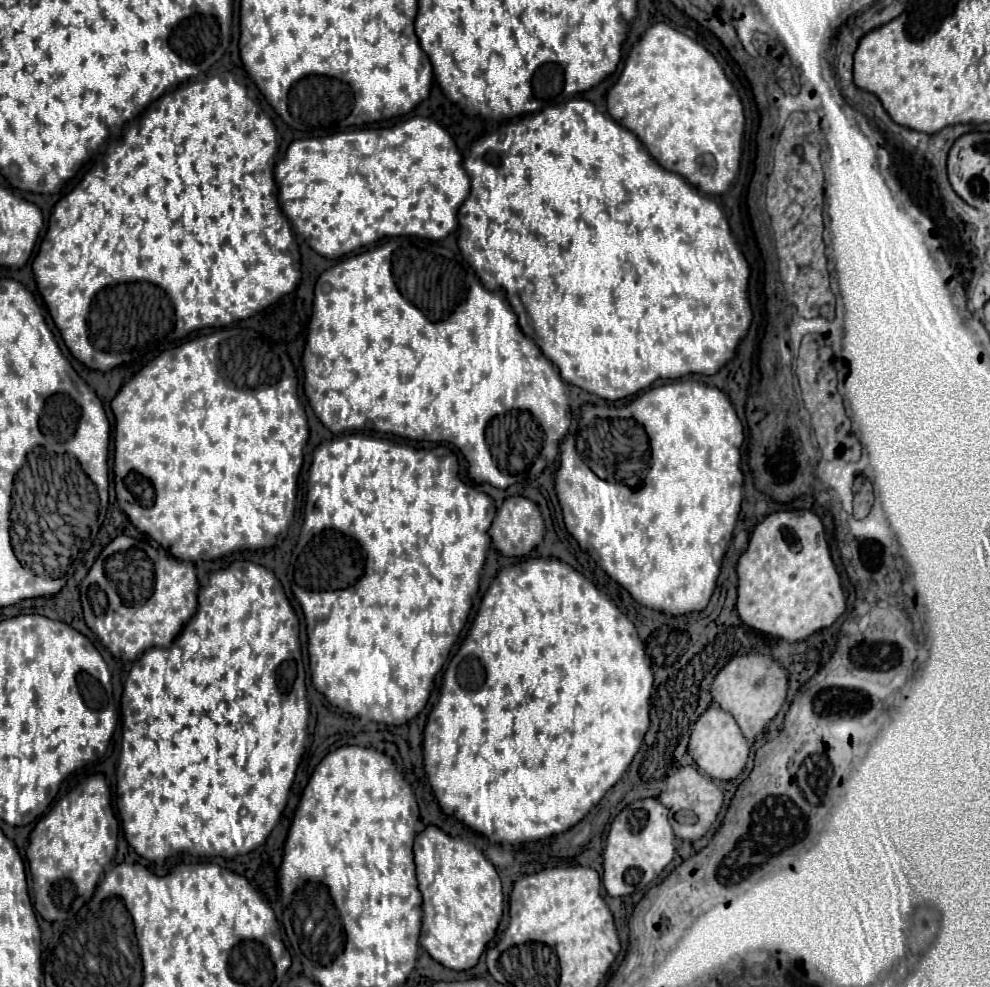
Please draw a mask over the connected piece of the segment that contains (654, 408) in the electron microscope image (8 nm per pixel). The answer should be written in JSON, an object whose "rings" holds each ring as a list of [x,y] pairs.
{"rings":[[[685,379],[685,381],[675,381],[659,387],[651,387],[643,393],[639,393],[633,401],[625,405],[597,405],[597,403],[585,403],[573,419],[573,425],[565,439],[559,443],[559,469],[555,475],[555,491],[559,505],[563,509],[563,519],[567,531],[573,535],[573,539],[581,545],[583,551],[587,551],[601,567],[603,571],[615,579],[619,585],[623,585],[631,597],[655,611],[663,613],[691,613],[691,611],[701,611],[707,607],[717,577],[719,577],[719,567],[721,559],[725,555],[727,543],[733,535],[733,527],[737,523],[737,515],[741,509],[741,499],[743,499],[743,475],[739,469],[739,459],[741,459],[741,443],[743,443],[743,425],[729,401],[729,397],[707,383]]]}

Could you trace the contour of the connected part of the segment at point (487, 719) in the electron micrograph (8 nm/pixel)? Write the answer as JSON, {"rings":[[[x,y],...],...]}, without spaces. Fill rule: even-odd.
{"rings":[[[529,557],[525,561],[503,567],[485,591],[479,609],[481,611],[477,611],[477,617],[473,619],[463,645],[453,655],[443,673],[439,701],[429,713],[423,729],[423,761],[427,779],[433,787],[435,799],[447,815],[455,815],[467,827],[497,843],[515,845],[563,833],[577,825],[589,813],[589,809],[595,807],[601,797],[623,777],[643,743],[643,735],[649,729],[649,697],[653,689],[649,659],[645,655],[639,633],[627,615],[621,613],[619,607],[607,599],[587,577],[583,577],[583,573],[575,571],[571,565],[559,559]]]}

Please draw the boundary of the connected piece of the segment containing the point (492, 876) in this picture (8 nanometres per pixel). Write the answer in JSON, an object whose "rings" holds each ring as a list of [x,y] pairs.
{"rings":[[[427,825],[413,843],[415,875],[423,893],[421,945],[441,965],[463,971],[473,967],[493,939],[503,913],[503,891],[495,867],[471,843]]]}

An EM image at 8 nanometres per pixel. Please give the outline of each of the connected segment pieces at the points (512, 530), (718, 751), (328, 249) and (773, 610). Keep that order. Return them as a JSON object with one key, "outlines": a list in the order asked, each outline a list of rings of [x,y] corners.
{"outlines":[[[[507,497],[491,525],[493,545],[507,557],[529,555],[543,541],[543,517],[527,497]]],[[[711,703],[709,709],[693,725],[691,739],[689,739],[689,753],[691,753],[693,761],[697,763],[697,767],[701,771],[705,771],[709,777],[721,779],[721,781],[731,781],[737,775],[741,775],[741,771],[745,769],[747,757],[749,757],[749,743],[743,737],[741,729],[735,723],[735,719],[731,717],[731,713],[727,713],[719,705]]],[[[411,117],[393,127],[297,139],[275,165],[275,183],[279,205],[291,221],[293,231],[301,235],[313,251],[329,259],[397,235],[419,235],[439,241],[457,229],[457,209],[467,199],[469,189],[469,177],[461,165],[455,141],[439,123],[427,117]]],[[[807,509],[767,515],[749,537],[747,551],[737,561],[737,613],[757,631],[801,641],[825,629],[845,611],[845,591],[829,555],[819,517]]]]}

